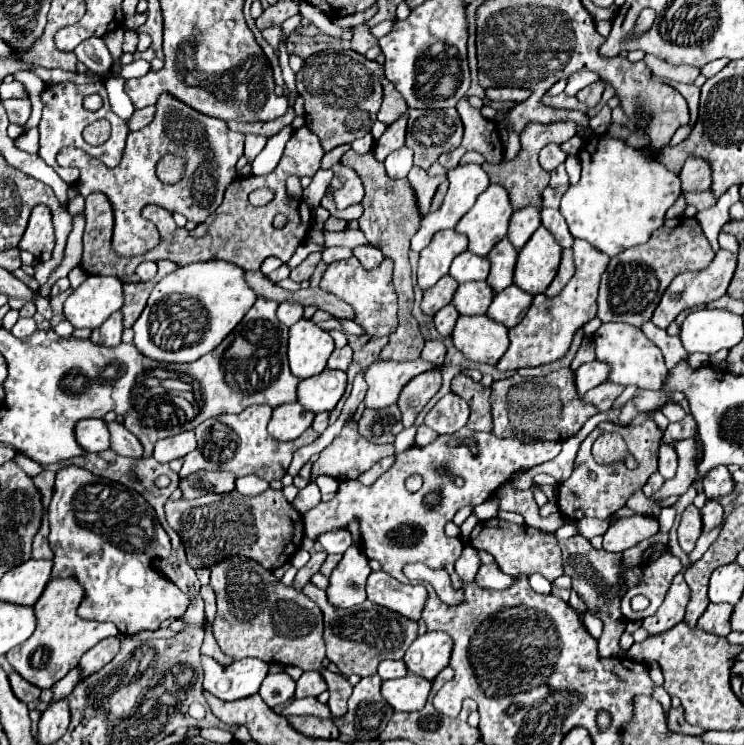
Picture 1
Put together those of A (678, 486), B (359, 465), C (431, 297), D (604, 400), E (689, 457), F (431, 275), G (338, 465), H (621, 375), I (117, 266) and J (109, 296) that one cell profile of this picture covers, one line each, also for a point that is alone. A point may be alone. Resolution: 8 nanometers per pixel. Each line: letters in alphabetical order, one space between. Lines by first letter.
A E
B G
C
D
F
H
I
J

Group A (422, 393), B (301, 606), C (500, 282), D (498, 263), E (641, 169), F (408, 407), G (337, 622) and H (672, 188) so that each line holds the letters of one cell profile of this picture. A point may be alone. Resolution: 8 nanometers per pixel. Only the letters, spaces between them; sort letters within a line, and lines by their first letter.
A F
B
C D
E H
G

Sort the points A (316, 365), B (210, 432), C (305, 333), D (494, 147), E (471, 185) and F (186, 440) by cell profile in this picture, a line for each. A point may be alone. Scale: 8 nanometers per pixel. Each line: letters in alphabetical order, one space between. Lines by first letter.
A C
B
D
E
F

